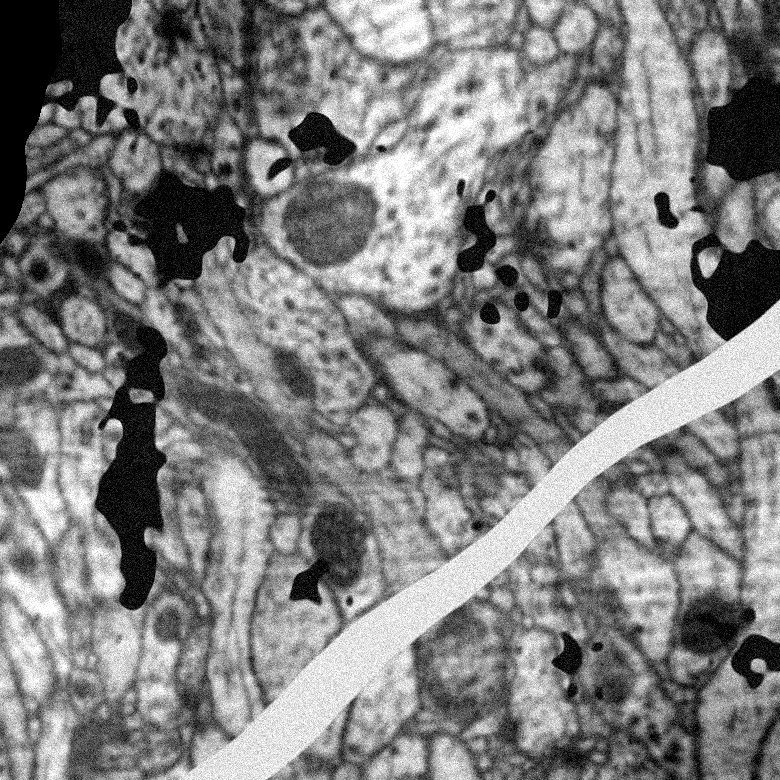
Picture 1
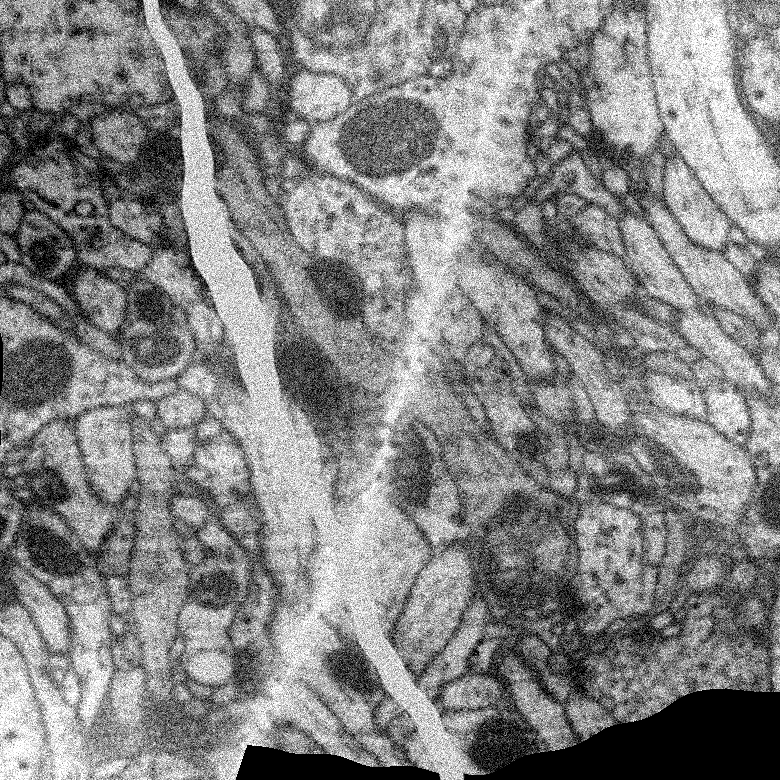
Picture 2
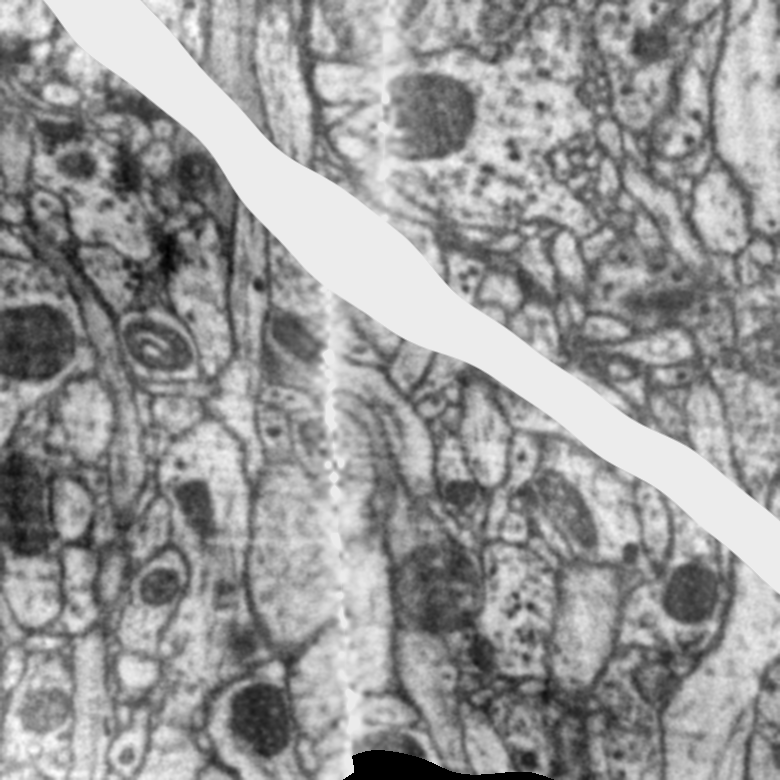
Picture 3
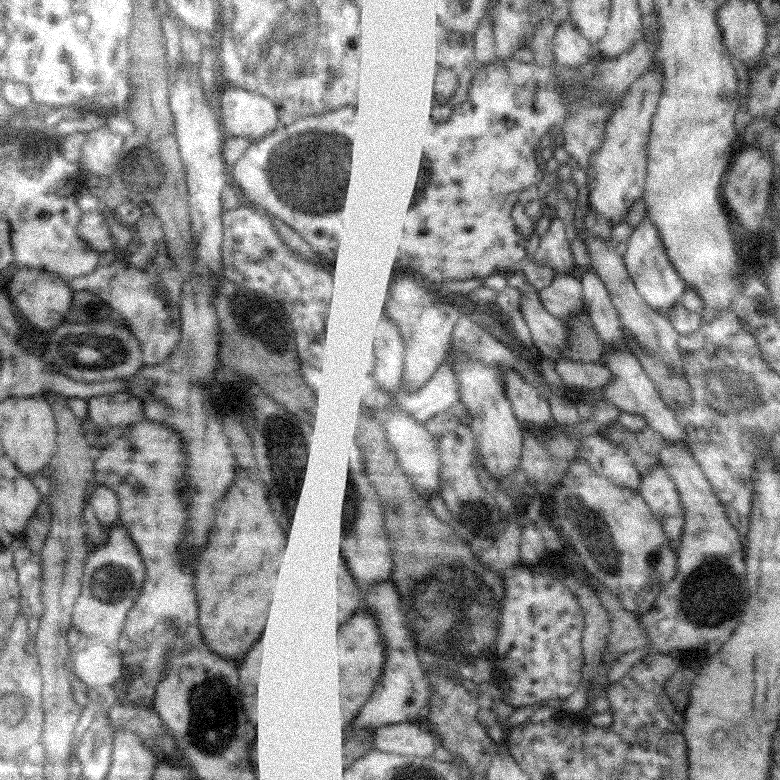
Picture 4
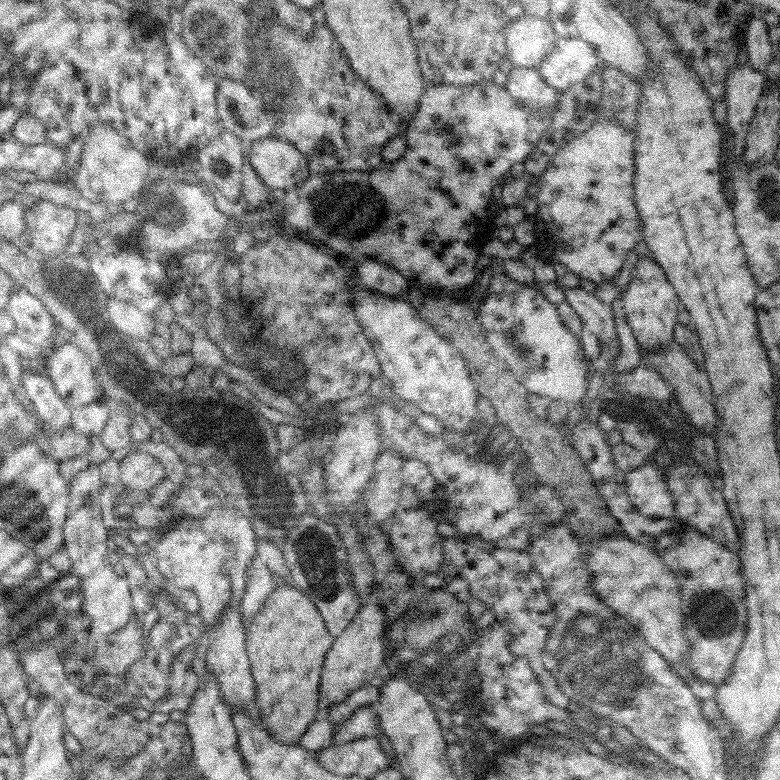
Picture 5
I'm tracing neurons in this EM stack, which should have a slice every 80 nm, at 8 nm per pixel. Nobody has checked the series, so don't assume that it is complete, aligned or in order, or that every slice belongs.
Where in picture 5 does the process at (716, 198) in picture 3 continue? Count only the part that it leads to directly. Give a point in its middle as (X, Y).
(650, 305)

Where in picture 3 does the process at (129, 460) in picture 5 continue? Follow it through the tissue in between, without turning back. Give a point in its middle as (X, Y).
(177, 414)

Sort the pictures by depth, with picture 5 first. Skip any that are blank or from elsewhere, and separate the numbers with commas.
5, 1, 2, 4, 3

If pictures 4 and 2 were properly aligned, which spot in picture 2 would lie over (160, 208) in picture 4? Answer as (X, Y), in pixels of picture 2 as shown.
(227, 190)

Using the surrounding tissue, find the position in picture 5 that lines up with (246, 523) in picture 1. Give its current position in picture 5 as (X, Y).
(234, 546)

